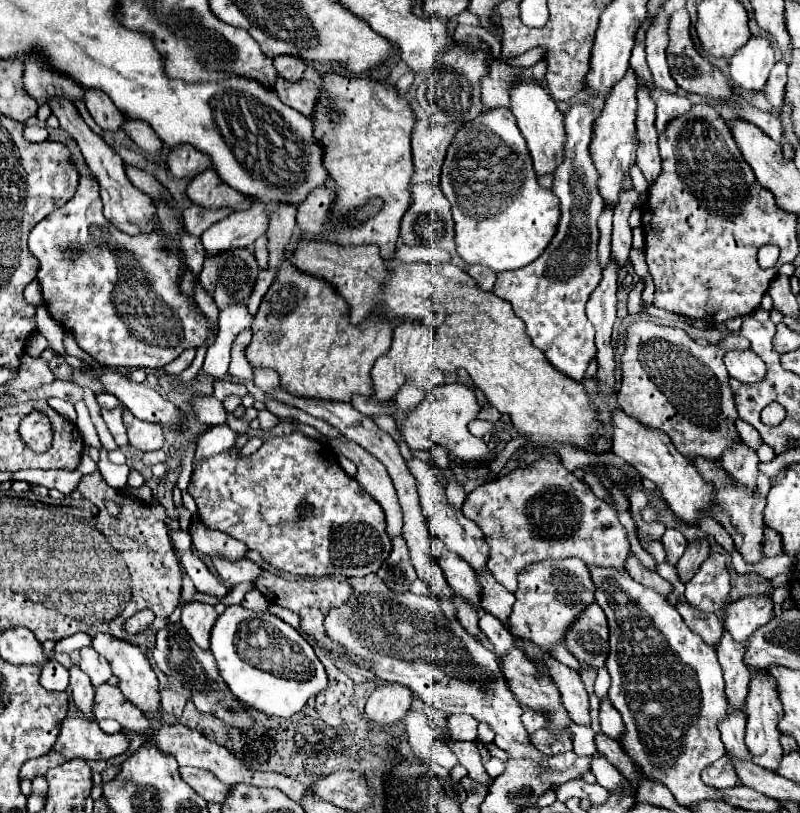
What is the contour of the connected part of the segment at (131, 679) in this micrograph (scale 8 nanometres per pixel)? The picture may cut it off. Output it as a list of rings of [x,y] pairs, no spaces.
[[[97,633],[95,639],[93,639],[93,647],[99,655],[103,655],[111,669],[113,669],[113,675],[119,677],[119,689],[123,691],[123,695],[133,703],[137,705],[147,719],[155,719],[159,723],[165,723],[163,721],[163,715],[159,713],[159,691],[157,691],[157,677],[155,677],[155,671],[151,669],[149,665],[149,659],[145,657],[145,653],[133,645],[133,643],[127,643],[123,639],[117,639],[109,633]]]

